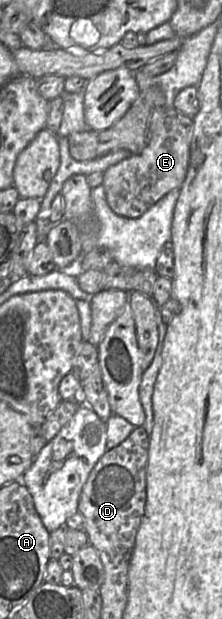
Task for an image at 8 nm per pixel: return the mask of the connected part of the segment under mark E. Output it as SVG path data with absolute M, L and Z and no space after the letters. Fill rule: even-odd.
M164 106L154 112L147 146L104 172L106 199L114 213L126 218L139 218L171 190L181 188L190 163L193 129L193 119L176 108L165 109Z

